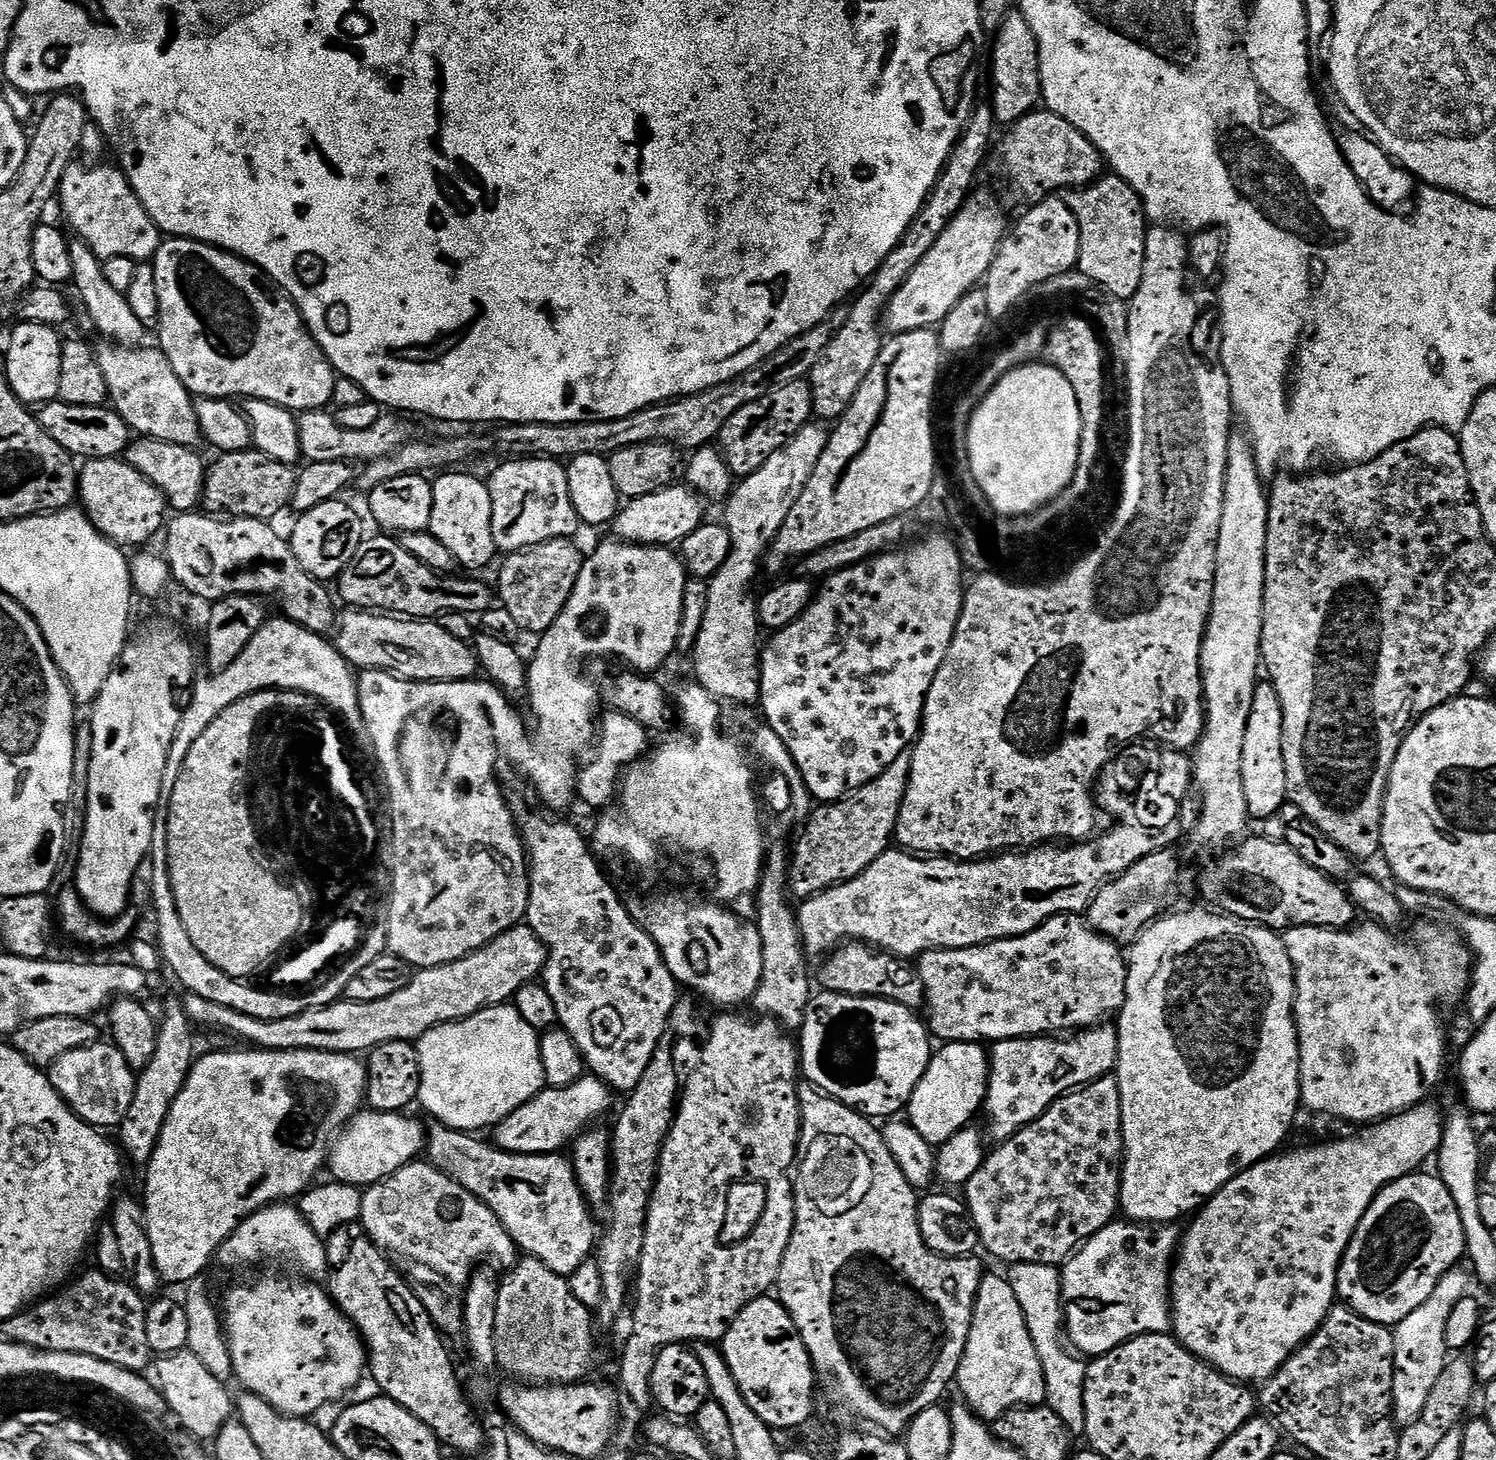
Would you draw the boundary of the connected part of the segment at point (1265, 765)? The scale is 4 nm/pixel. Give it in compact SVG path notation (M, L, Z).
M1270 682L1257 683L1246 738L1242 742L1242 790L1246 794L1248 815L1253 821L1275 817L1288 800L1286 762L1282 762L1282 702Z

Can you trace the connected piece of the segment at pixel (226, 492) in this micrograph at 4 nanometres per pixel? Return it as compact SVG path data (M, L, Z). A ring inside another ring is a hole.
M255 450L226 452L216 459L220 460L213 464L211 461L204 477L202 508L205 513L219 514L224 518L272 522L283 508L291 505L298 475L293 465L283 464Z

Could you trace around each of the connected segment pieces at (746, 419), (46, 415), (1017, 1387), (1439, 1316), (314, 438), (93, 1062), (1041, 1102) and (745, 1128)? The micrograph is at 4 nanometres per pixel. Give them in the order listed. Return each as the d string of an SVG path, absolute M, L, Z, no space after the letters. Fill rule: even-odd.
M807 379L790 382L758 398L758 402L742 406L742 410L738 410L734 418L722 426L718 437L718 447L733 477L743 478L754 474L775 451L782 450L791 442L813 416L812 386Z
M57 398L39 409L38 419L42 430L46 430L46 434L58 442L58 446L65 448L74 458L84 456L85 461L123 457L130 443L128 423L108 406L70 406Z
M985 1275L980 1281L966 1350L962 1354L954 1384L964 1395L961 1396L963 1403L985 1422L997 1420L1011 1408L1047 1401L1046 1378L1034 1338L1030 1338L1022 1306L1018 1306L1018 1297L1014 1295L1014 1286L1010 1286L1003 1275Z
M1460 1271L1447 1272L1438 1282L1438 1286L1434 1286L1434 1294L1430 1294L1430 1298L1426 1298L1426 1302L1422 1302L1422 1306L1418 1306L1414 1314L1395 1325L1392 1414L1397 1425L1414 1422L1418 1414L1422 1414L1426 1398L1430 1398L1430 1390L1434 1390L1438 1374L1442 1374L1450 1352L1446 1346L1446 1322L1450 1322L1450 1310L1454 1310L1456 1303L1470 1292L1469 1273Z
M317 410L299 413L296 425L301 457L308 462L326 462L327 460L367 462L382 458L406 443L404 424L399 418L401 419L396 414L381 414L378 422L374 422L374 426L368 427L367 430L346 430L336 421L331 411Z
M97 1042L87 1044L85 1048L70 1050L70 1054L62 1054L52 1063L50 1069L50 1079L54 1090L62 1099L72 1107L73 1112L92 1125L93 1128L101 1130L119 1129L121 1122L126 1118L126 1110L130 1110L130 1102L134 1102L134 1090L136 1089L137 1073L127 1064L119 1049L112 1042Z
M1104 1022L1104 1023L1101 1023L1099 1026L1085 1028L1083 1030L1077 1031L1075 1033L1075 1036L1076 1036L1076 1040L1068 1040L1068 1039L1072 1039L1072 1038L1057 1038L1055 1035L1052 1035L1052 1034L1045 1034L1042 1036L1024 1036L1021 1038L1021 1040L997 1040L997 1041L995 1041L995 1043L993 1043L991 1045L991 1048L990 1048L990 1067L988 1070L988 1095L985 1096L985 1098L984 1098L983 1111L985 1113L988 1112L988 1128L989 1129L987 1128L987 1131L990 1133L990 1136L991 1136L990 1131L992 1131L992 1136L994 1138L993 1141L1003 1142L1003 1141L1009 1140L1009 1138L1012 1137L1013 1134L1015 1134L1018 1130L1022 1130L1027 1124L1029 1124L1030 1122L1034 1122L1038 1117L1040 1117L1040 1115L1045 1112L1045 1110L1047 1110L1048 1108L1051 1108L1053 1102L1055 1100L1057 1100L1057 1098L1059 1098L1059 1096L1065 1096L1065 1094L1067 1094L1067 1092L1075 1092L1075 1091L1083 1088L1085 1084L1093 1084L1095 1082L1095 1080L1100 1080L1106 1075L1115 1073L1116 1063L1118 1062L1118 1038L1120 1037L1120 1033L1119 1033L1117 1025L1115 1023Z
M721 1011L713 1022L700 1065L683 1085L676 1117L660 1151L640 1266L634 1281L636 1309L632 1312L632 1333L620 1356L618 1392L622 1397L622 1423L618 1430L630 1440L636 1436L636 1427L640 1423L641 1427L653 1411L652 1371L661 1348L666 1344L723 1341L740 1311L752 1300L773 1291L786 1246L790 1246L796 1221L794 1165L802 1144L798 1044L793 1037L791 1040L784 1036L788 1034L777 1021L743 1016L740 1012L743 1011ZM742 1184L758 1184L764 1190L764 1206L756 1210L756 1218L750 1214L740 1228L732 1228L730 1224L726 1226L728 1202L732 1190Z

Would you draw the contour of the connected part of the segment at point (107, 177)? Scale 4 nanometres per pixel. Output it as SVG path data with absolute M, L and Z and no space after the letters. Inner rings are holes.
M74 162L66 170L58 193L58 204L64 207L64 216L68 219L69 226L76 231L75 235L86 241L90 250L94 250L94 254L98 254L103 261L119 256L137 262L151 261L155 257L156 251L160 249L162 233L159 226L152 221L150 214L142 206L138 194L134 194L124 173L120 171L119 167L113 165L111 168L108 164L96 164L100 162L80 163Z

